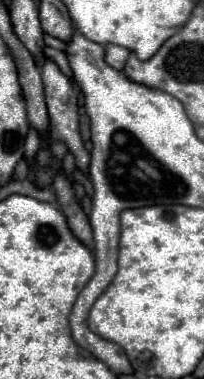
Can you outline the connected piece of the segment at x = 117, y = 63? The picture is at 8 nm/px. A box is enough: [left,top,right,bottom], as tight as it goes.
[105,44,129,70]

